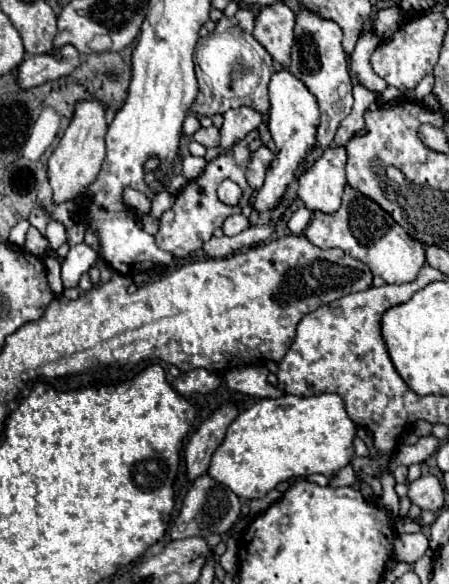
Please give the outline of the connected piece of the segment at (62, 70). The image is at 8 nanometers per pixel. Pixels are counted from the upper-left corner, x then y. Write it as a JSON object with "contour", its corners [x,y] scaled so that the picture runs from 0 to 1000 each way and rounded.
{"contour":[[[163,79],[131,82],[131,92],[140,96],[136,106],[127,106],[118,96],[60,96],[47,113],[38,116],[38,144],[51,154],[82,151],[109,137],[127,137],[136,130],[149,130],[163,123],[167,113],[176,113],[176,89]]]}

